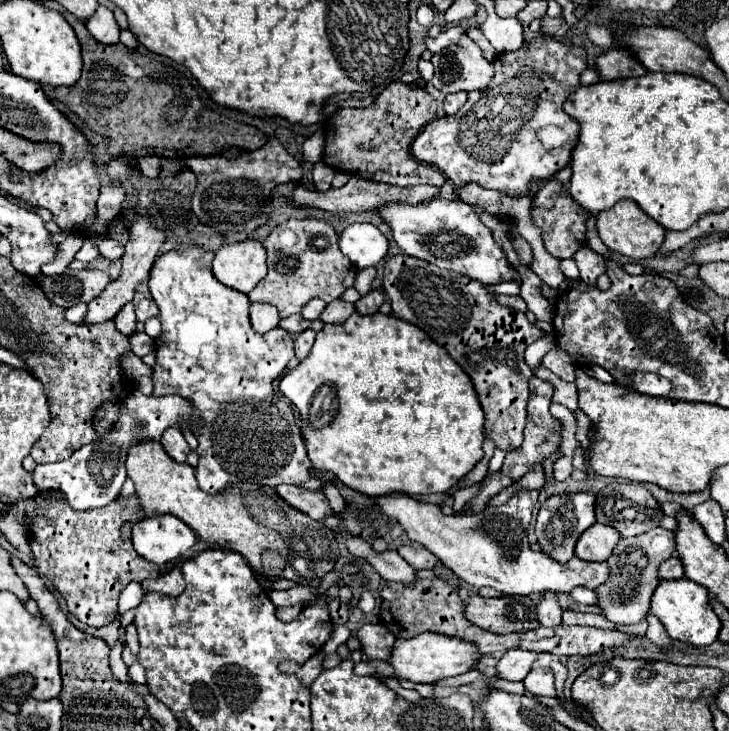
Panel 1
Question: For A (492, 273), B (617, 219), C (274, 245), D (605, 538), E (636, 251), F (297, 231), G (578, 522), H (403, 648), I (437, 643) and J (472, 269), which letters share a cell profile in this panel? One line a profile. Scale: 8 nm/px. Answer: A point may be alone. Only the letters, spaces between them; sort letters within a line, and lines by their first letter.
A J
B E
C F
D
G
H I

